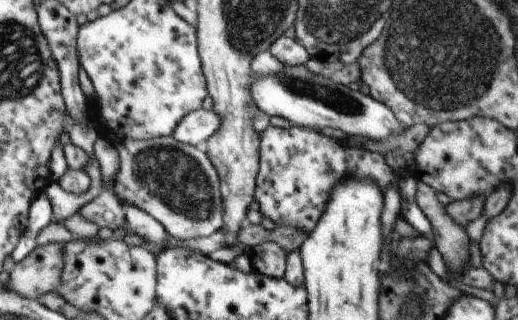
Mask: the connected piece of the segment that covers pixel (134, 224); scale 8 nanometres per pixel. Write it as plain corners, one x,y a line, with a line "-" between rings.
129,201
123,202
123,208
125,209
126,226
129,227
132,234
142,236
147,240
144,246
152,251
154,256
162,249
166,249
161,246
167,231
158,220

